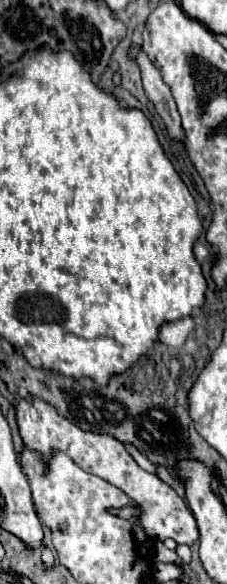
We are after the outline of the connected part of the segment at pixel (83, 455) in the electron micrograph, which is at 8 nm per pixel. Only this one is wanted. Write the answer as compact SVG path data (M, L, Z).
M26 396L20 398L16 406L16 422L18 430L24 442L24 448L30 448L32 452L38 452L44 462L50 462L50 456L54 452L66 452L82 470L104 478L106 482L114 484L120 488L136 506L122 506L122 508L110 508L114 516L122 516L124 520L136 518L140 528L156 540L166 540L172 538L178 544L188 544L192 546L198 540L198 526L194 520L194 514L186 506L186 502L156 474L150 474L142 470L134 458L124 450L120 440L114 440L114 436L106 434L96 434L96 432L86 432L66 420L64 416L58 414L58 410L52 404L46 404L44 400L38 400L38 396Z

